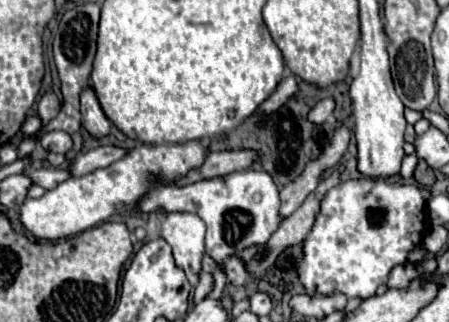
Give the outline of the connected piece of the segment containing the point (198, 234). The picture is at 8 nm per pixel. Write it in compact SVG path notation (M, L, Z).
M172 212L164 218L162 238L172 246L176 264L188 274L192 286L198 284L200 260L204 256L204 222L192 212Z

